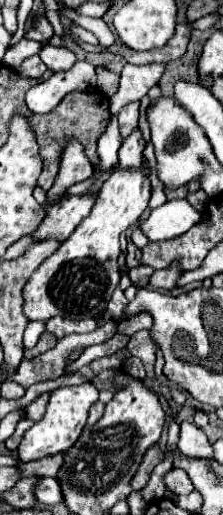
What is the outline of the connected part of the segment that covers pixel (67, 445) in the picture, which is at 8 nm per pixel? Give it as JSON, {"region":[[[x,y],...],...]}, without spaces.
{"region":[[[85,381],[85,383],[73,385],[73,387],[55,389],[51,393],[51,399],[49,399],[49,405],[47,405],[43,421],[35,423],[29,431],[25,431],[25,435],[23,435],[23,439],[21,439],[21,443],[17,447],[19,459],[23,463],[27,463],[27,461],[35,461],[35,459],[41,459],[41,457],[71,449],[75,445],[75,441],[79,439],[83,427],[85,427],[89,407],[97,399],[99,399],[99,389],[95,387],[93,381]]]}

